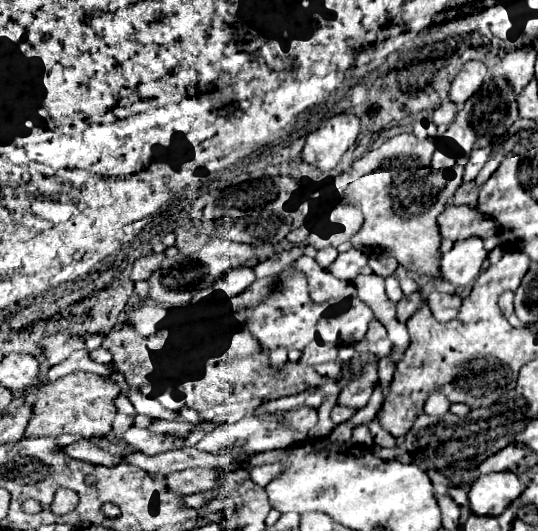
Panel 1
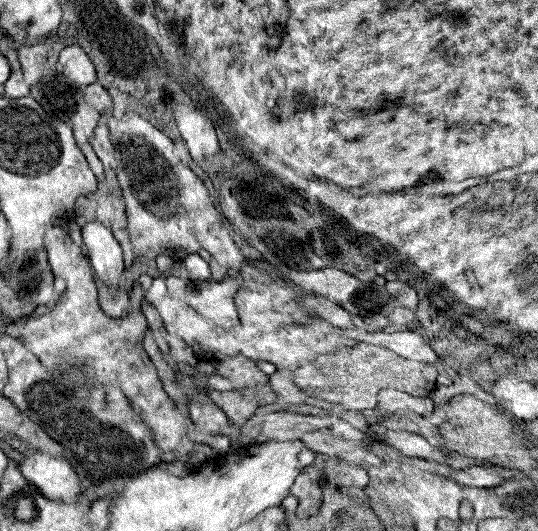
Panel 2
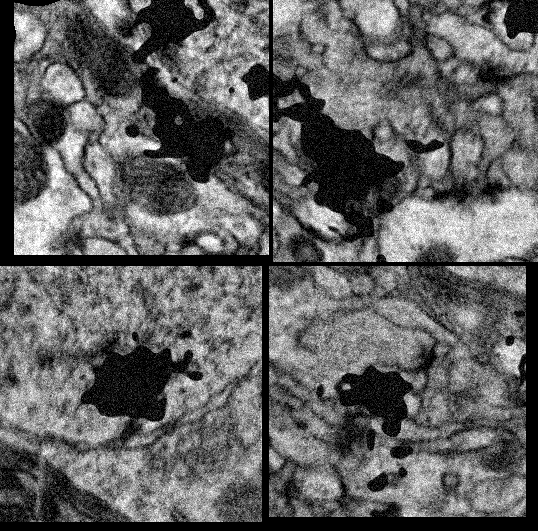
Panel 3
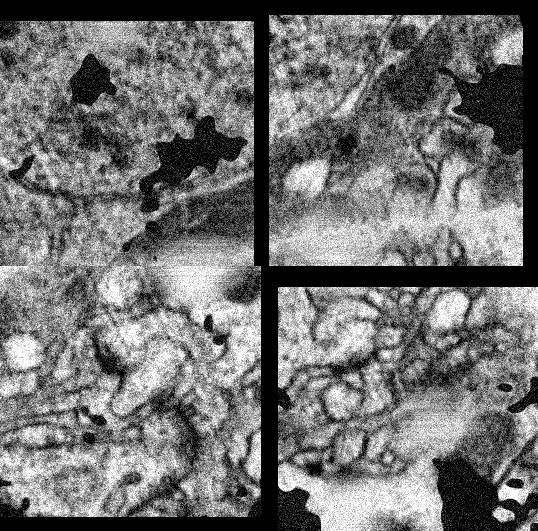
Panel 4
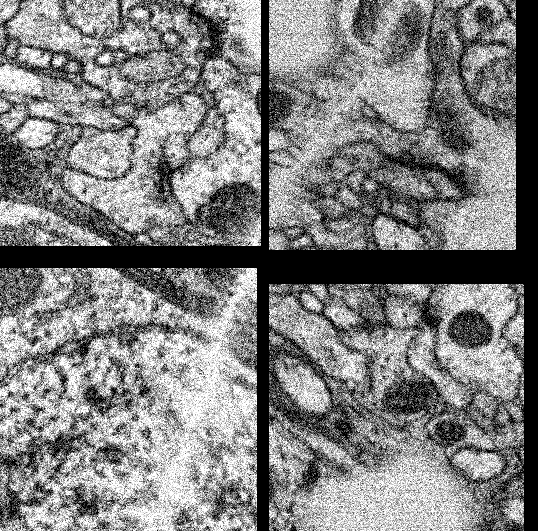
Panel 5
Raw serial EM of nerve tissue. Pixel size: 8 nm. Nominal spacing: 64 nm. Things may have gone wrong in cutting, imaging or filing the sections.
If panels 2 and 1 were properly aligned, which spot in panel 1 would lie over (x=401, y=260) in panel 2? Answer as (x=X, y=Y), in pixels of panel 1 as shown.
(x=151, y=234)

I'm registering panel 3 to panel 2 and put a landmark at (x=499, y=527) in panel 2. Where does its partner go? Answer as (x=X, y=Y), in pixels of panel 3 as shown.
(x=488, y=489)

